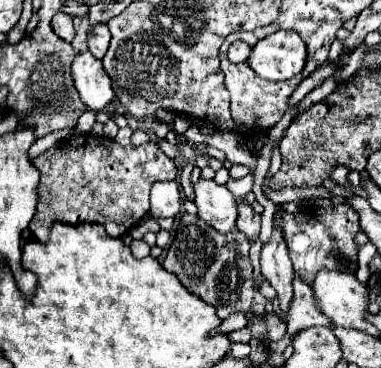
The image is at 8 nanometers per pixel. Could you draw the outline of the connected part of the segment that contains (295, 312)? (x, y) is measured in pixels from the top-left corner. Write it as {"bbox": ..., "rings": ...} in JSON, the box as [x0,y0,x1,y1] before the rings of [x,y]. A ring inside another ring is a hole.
{"bbox":[277,273,331,351],"rings":[[[295,273],[295,277],[293,277],[293,301],[289,305],[289,317],[287,317],[287,333],[281,341],[277,341],[277,347],[285,351],[291,345],[295,333],[299,333],[307,327],[313,327],[313,325],[329,327],[331,321],[315,307],[313,291],[305,283],[305,279],[297,277],[297,273]]]}

